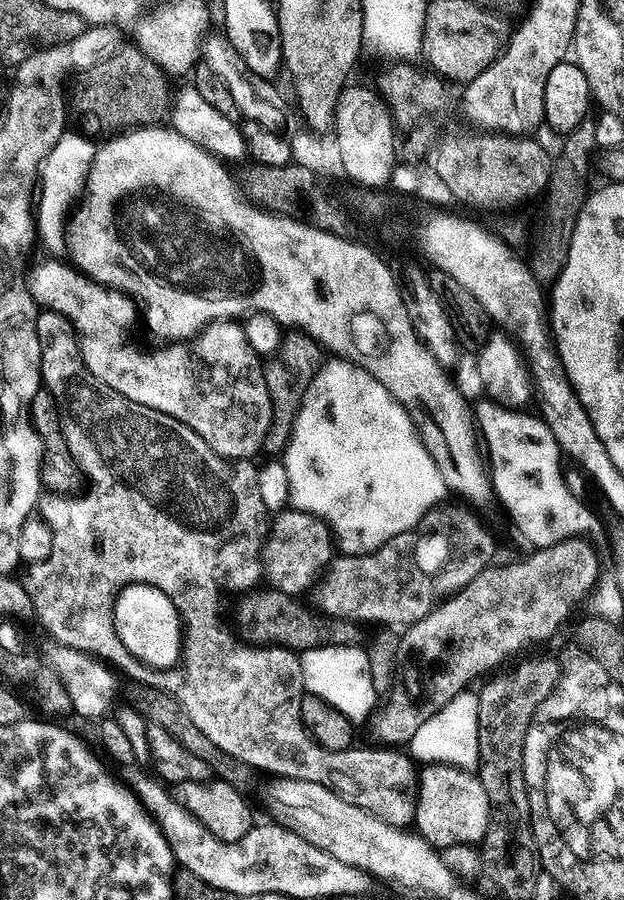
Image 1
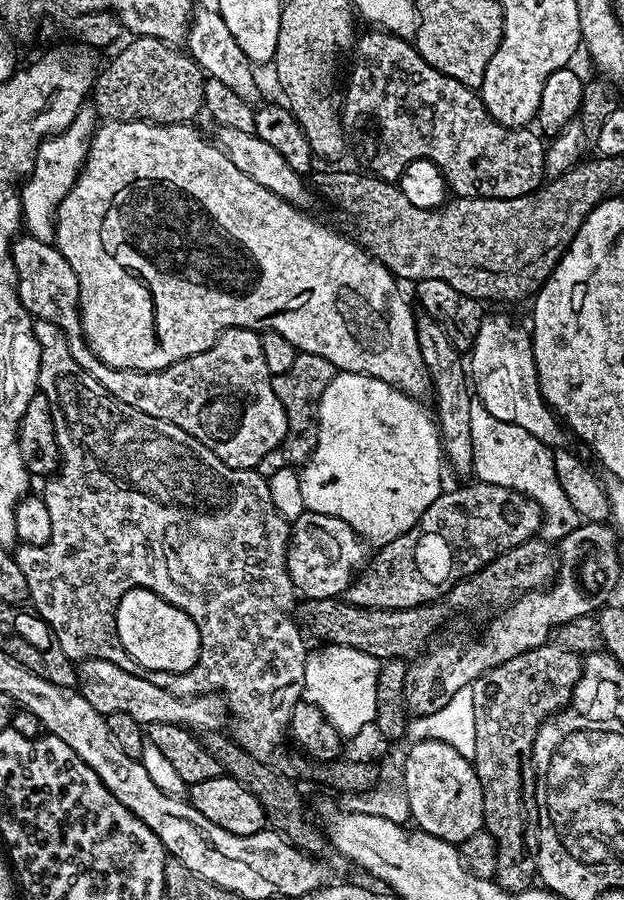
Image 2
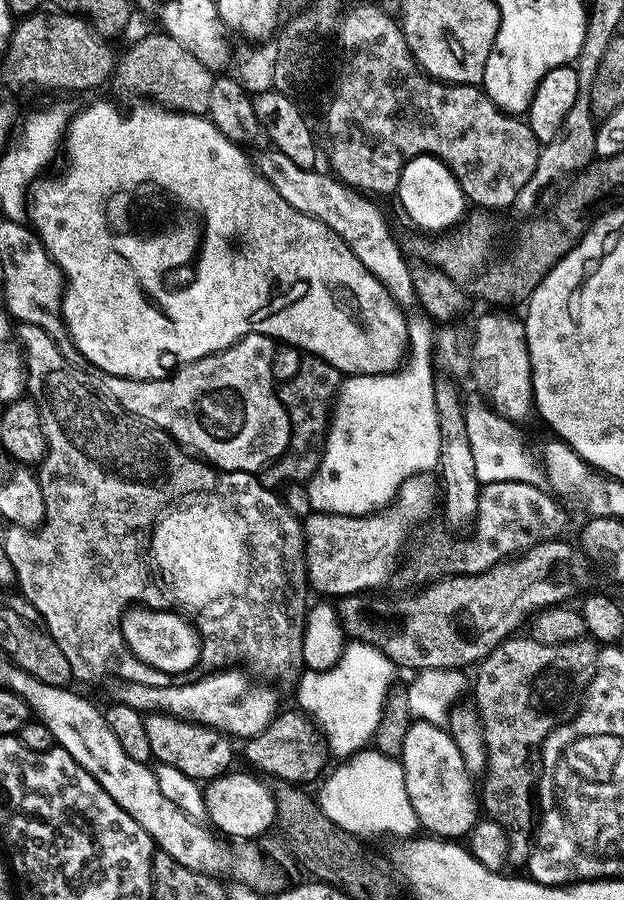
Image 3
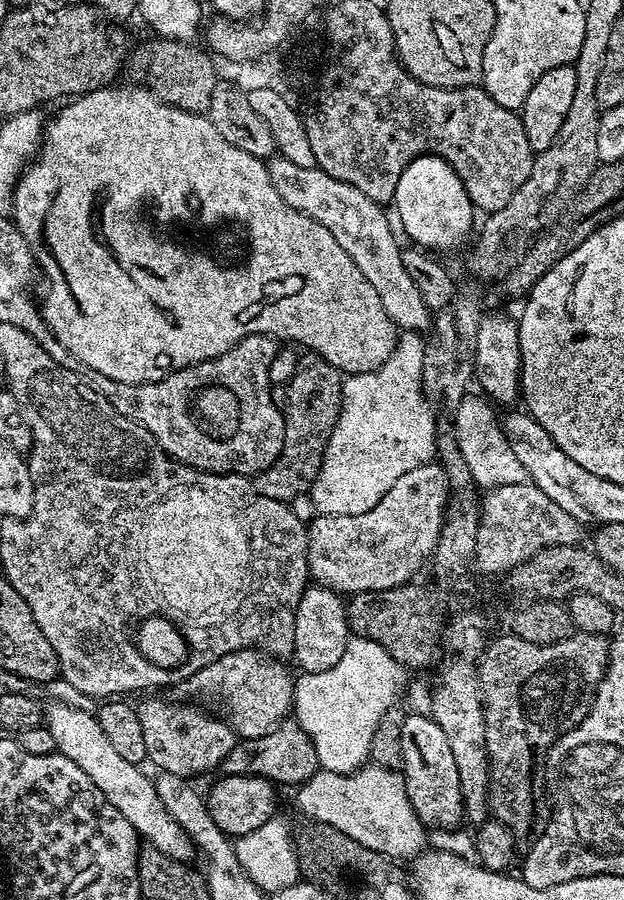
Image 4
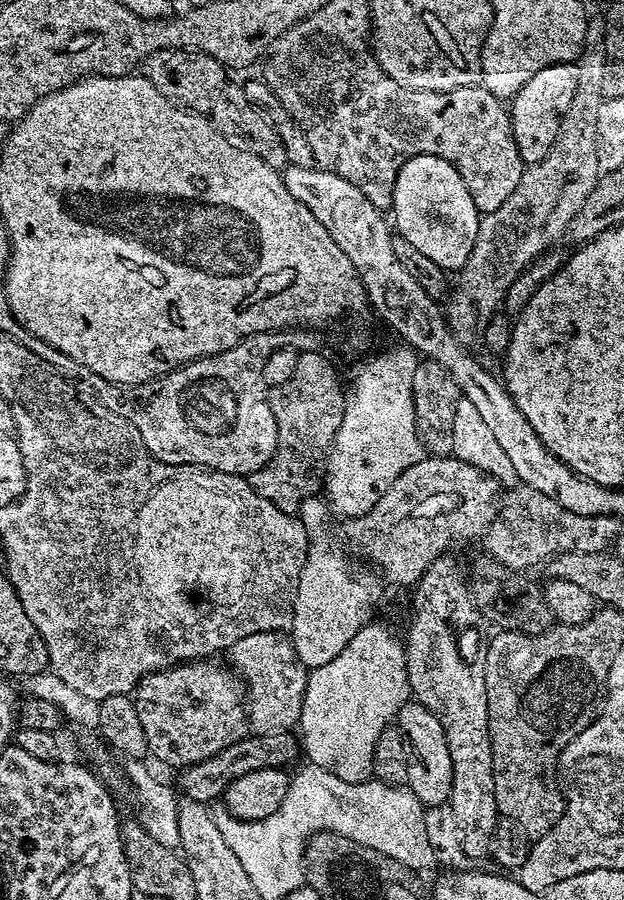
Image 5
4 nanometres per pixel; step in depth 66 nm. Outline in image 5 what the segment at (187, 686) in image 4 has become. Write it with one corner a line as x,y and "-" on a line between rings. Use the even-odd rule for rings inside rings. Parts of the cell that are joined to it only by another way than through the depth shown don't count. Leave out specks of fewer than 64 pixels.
259,632
238,638
238,642
226,650
226,660
246,685
248,726
255,735
287,732
299,725
309,669
299,661
295,646
287,635

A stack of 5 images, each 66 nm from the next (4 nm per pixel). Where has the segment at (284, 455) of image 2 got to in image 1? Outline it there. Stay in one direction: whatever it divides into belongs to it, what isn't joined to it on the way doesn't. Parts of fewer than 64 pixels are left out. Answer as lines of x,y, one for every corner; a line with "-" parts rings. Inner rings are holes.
292,330
285,335
280,344
280,351
264,364
266,390
272,403
272,430
266,434
263,447
265,453
269,452
269,457
279,457
288,445
288,440
292,437
292,424
296,421
296,415
312,379
320,373
321,363
320,345
311,340
305,332

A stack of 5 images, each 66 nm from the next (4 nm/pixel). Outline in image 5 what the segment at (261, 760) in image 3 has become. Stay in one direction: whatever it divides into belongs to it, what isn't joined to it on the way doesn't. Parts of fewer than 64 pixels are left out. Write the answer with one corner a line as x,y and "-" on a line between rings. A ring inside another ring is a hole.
291,731
271,732
261,736
246,735
238,742
234,742
234,746
226,746
226,750
218,750
218,754
214,754
214,758
206,758
202,762
196,762
179,769
179,795
185,800
193,800
207,806
211,805
211,800
219,801
223,797
230,782
244,777
245,774
254,774
254,770
287,769
288,764
294,763
296,755
299,757
301,752
301,745

